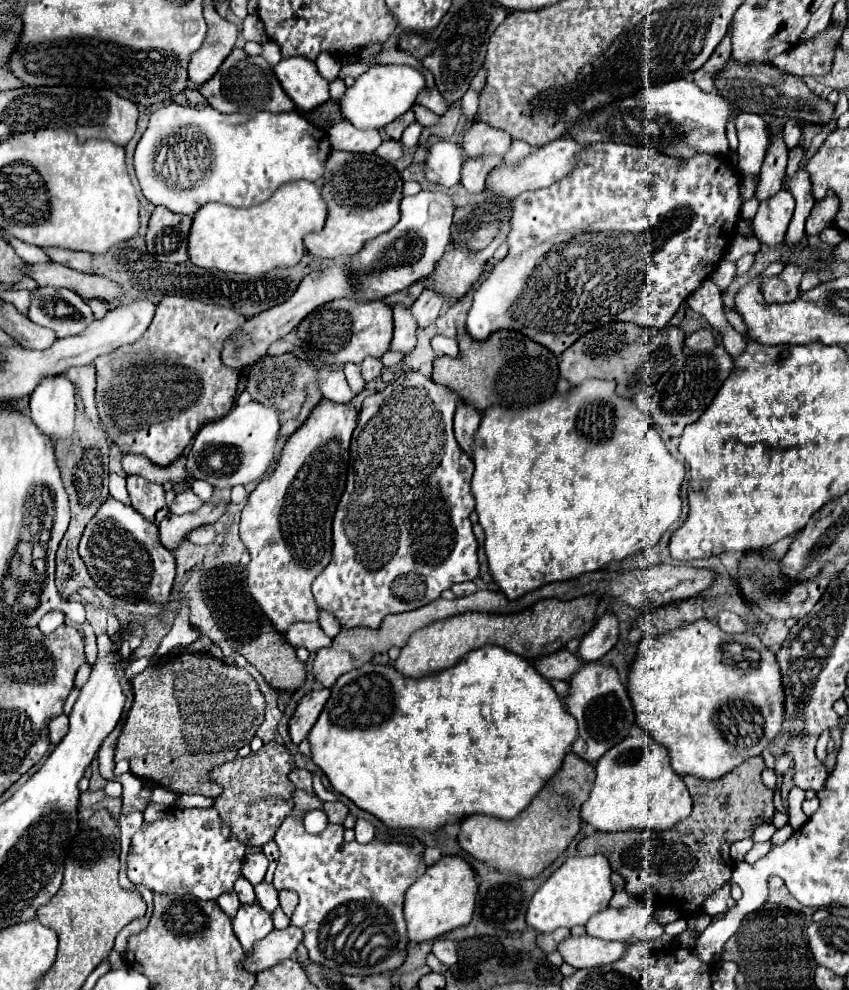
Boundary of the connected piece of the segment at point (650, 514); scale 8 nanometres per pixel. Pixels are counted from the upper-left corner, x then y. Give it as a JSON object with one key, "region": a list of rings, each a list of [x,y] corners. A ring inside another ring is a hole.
{"region":[[[588,379],[578,387],[572,387],[568,395],[554,395],[552,399],[546,399],[538,405],[532,405],[528,409],[502,409],[502,407],[490,407],[482,413],[482,423],[478,427],[476,439],[474,439],[474,477],[472,477],[472,495],[476,499],[476,513],[478,521],[486,533],[484,551],[488,557],[488,567],[492,579],[500,585],[504,595],[508,599],[520,599],[528,591],[534,591],[542,585],[554,583],[554,581],[568,581],[576,579],[584,573],[592,573],[598,569],[608,567],[612,561],[622,561],[630,555],[640,553],[642,549],[656,545],[660,537],[680,519],[682,511],[682,497],[680,487],[686,479],[686,469],[680,461],[676,461],[666,445],[662,443],[658,431],[654,425],[650,425],[646,415],[630,401],[616,395],[612,381],[598,381]]]}

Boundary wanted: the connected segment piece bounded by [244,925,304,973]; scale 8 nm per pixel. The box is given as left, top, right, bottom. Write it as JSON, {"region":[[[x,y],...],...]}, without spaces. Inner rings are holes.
{"region":[[[290,925],[282,931],[274,929],[268,937],[264,937],[262,941],[256,943],[254,953],[246,957],[244,965],[250,971],[258,973],[258,971],[268,969],[268,967],[272,967],[284,959],[292,959],[294,951],[302,943],[302,939],[304,939],[304,931],[300,927]]]}

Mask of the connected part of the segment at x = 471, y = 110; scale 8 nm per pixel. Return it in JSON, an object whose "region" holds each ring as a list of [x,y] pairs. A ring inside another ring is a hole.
{"region":[[[469,89],[464,94],[460,102],[463,115],[465,115],[468,118],[471,118],[476,114],[478,110],[479,93],[472,89]]]}

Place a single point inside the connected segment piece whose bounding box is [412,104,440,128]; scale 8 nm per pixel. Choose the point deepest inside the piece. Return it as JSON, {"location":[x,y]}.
{"location":[425,117]}

